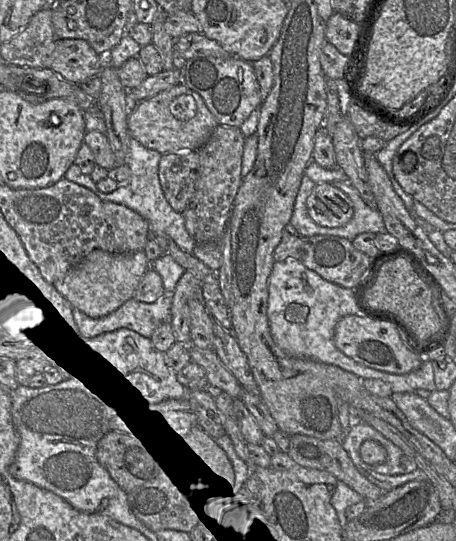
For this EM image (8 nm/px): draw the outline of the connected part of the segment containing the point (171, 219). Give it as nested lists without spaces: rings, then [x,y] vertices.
[[[130,136],[125,164],[130,168],[131,176],[127,183],[118,183],[118,187],[113,192],[102,193],[99,191],[90,175],[83,174],[79,166],[75,163],[71,164],[63,178],[90,189],[103,201],[122,204],[132,209],[148,221],[150,233],[158,234],[162,237],[169,236],[181,250],[192,254],[196,242],[186,230],[185,218],[183,214],[176,212],[170,206],[165,199],[160,185],[158,167],[161,156],[162,154],[160,152],[144,147],[140,142]]]

